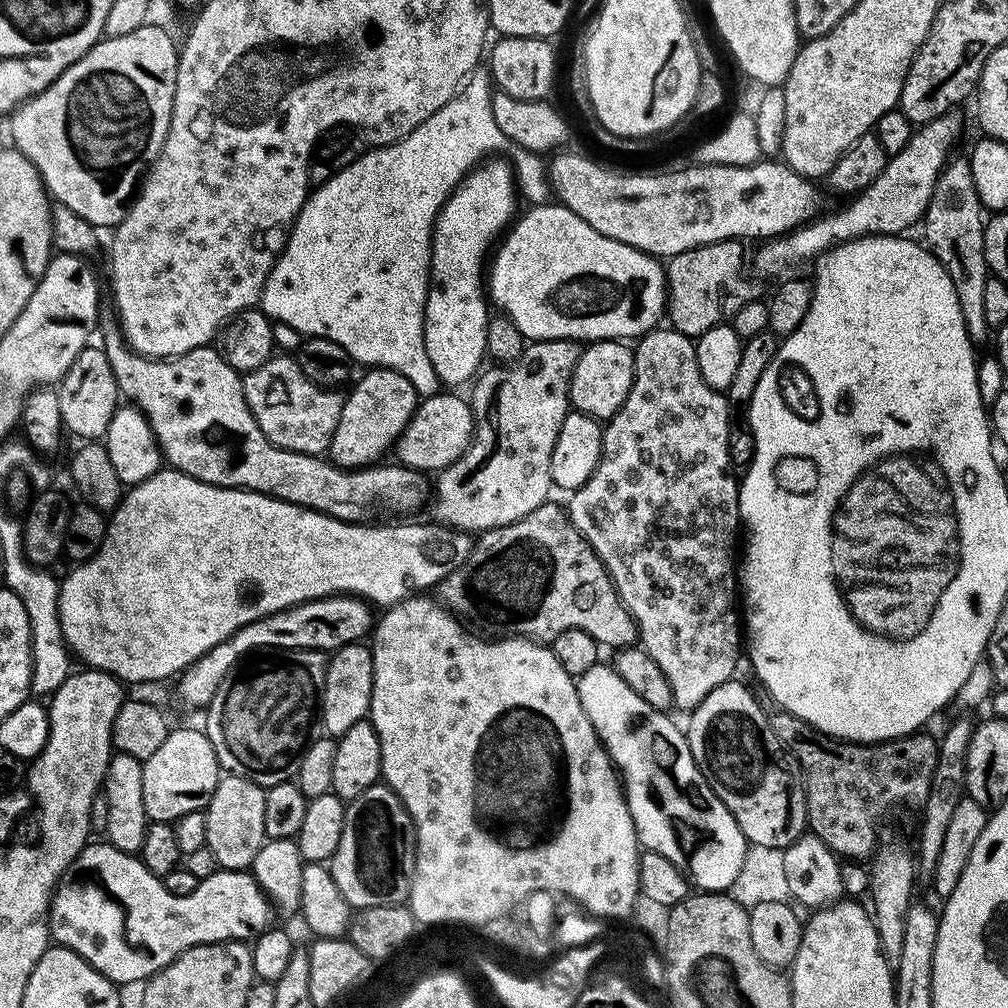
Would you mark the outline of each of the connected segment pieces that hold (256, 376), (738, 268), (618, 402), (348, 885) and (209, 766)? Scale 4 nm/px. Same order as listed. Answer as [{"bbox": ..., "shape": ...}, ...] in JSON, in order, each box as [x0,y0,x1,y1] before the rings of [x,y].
[{"bbox":[243,354,344,456],"shape":[[[273,354],[258,370],[243,377],[244,397],[266,438],[279,448],[311,456],[327,453],[342,414],[344,396],[330,388],[319,388],[288,354]]]},{"bbox":[666,240,761,338],"shape":[[[739,240],[710,242],[706,246],[686,250],[667,261],[666,320],[671,327],[683,336],[695,338],[706,334],[706,330],[715,324],[731,321],[732,315],[742,310],[746,302],[761,299],[761,281],[746,271],[746,252],[744,256],[743,247],[745,245]]]},{"bbox":[568,340,635,422],"shape":[[[598,340],[589,343],[581,351],[570,378],[568,399],[571,407],[601,422],[607,422],[614,414],[618,414],[634,382],[635,357],[635,351],[623,340]]]},{"bbox":[330,782,416,910],"shape":[[[377,782],[362,790],[358,798],[347,801],[342,838],[330,867],[342,898],[354,910],[403,905],[407,901],[416,869],[416,827],[402,798],[387,784]]]},{"bbox":[142,727,222,822],"shape":[[[173,727],[166,742],[162,742],[162,747],[143,761],[143,766],[142,800],[146,802],[149,821],[175,822],[186,814],[207,809],[222,775],[207,731],[200,729],[199,732],[196,728]]]}]

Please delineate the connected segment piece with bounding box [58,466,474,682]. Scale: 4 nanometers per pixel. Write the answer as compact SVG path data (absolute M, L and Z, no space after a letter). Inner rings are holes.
M171 466L165 467L150 478L146 478L141 484L131 485L131 487L123 493L123 499L120 501L120 504L117 505L115 511L111 513L110 519L107 521L104 530L104 540L100 543L99 550L96 551L89 560L77 563L75 567L73 567L76 569L74 569L65 580L61 579L59 581L60 597L58 598L58 614L60 615L60 626L61 632L64 635L64 643L69 653L71 653L77 661L79 661L78 659L85 660L85 662L88 663L85 665L87 665L89 669L110 672L121 682L129 682L128 680L164 680L167 676L173 675L172 677L175 677L177 674L183 672L185 668L188 668L198 658L202 658L214 646L218 646L226 637L233 636L242 626L246 626L250 622L254 622L263 616L281 612L283 608L295 608L297 604L304 604L307 600L317 600L323 596L339 596L341 594L358 596L360 599L368 601L368 603L373 606L379 606L379 604L391 606L399 604L401 600L406 600L413 594L420 594L425 590L435 589L441 580L446 579L454 570L458 570L462 566L462 562L466 562L466 558L472 552L472 545L474 543L473 537L469 535L469 533L460 532L457 528L446 528L443 524L437 524L435 522L429 522L429 524L380 524L377 528L371 528L370 525L371 523L368 522L339 520L333 516L326 515L325 512L315 512L312 508L303 508L302 506L291 504L285 500L279 500L273 496L263 496L260 492L246 492L243 488L219 488L213 484L207 484L201 480L190 478L186 473L177 472L176 469Z

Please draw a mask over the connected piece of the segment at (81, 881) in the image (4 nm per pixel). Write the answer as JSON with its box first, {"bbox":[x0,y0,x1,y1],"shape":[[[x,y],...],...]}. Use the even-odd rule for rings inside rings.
{"bbox":[48,842,274,986],"shape":[[[89,842],[84,845],[84,848],[78,854],[78,858],[71,866],[64,871],[64,876],[60,883],[56,885],[56,893],[52,895],[52,904],[48,908],[48,931],[51,939],[55,941],[61,948],[69,948],[74,954],[78,954],[90,966],[94,966],[94,970],[98,970],[111,980],[117,986],[125,986],[124,984],[136,984],[147,981],[149,977],[155,975],[160,969],[167,967],[172,960],[179,958],[184,951],[190,950],[191,947],[196,947],[199,944],[223,944],[225,941],[243,941],[251,942],[256,937],[261,936],[263,932],[268,931],[273,927],[274,909],[272,901],[268,899],[268,895],[258,886],[258,882],[252,877],[251,871],[248,870],[215,870],[207,877],[201,879],[198,890],[194,890],[194,894],[186,894],[179,896],[178,894],[170,894],[170,890],[166,890],[163,879],[156,876],[145,866],[139,855],[131,852],[123,852],[118,850],[114,845],[107,842],[95,844]]]}

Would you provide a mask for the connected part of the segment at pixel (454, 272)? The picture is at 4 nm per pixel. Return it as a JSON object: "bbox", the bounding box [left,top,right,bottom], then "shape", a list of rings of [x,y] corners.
{"bbox":[424,158,518,385],"shape":[[[496,158],[473,168],[436,216],[436,225],[432,228],[432,279],[424,311],[424,341],[441,385],[467,385],[481,371],[480,363],[486,360],[486,326],[490,319],[484,277],[486,261],[517,215],[516,200],[518,185],[514,173],[503,159]]]}

